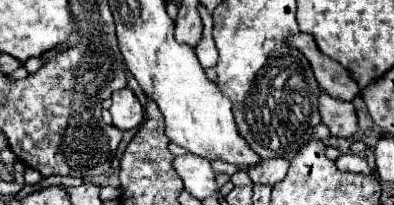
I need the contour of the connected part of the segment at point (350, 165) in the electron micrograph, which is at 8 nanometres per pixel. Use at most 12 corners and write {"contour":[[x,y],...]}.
{"contour":[[352,153],[340,155],[336,167],[352,173],[374,173],[366,159]]}

